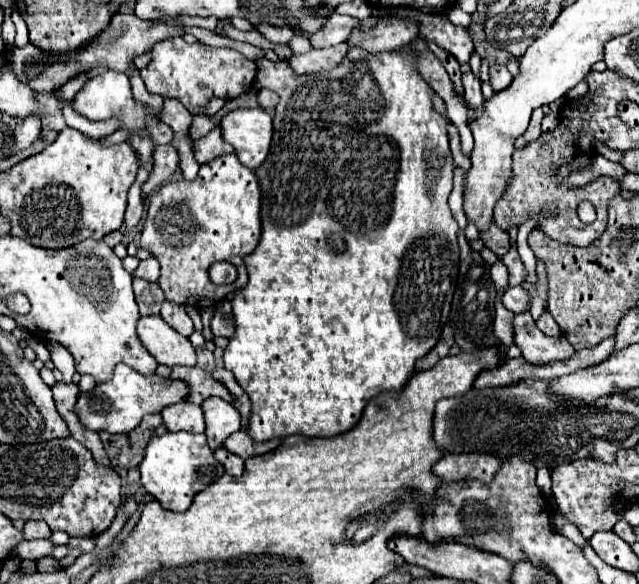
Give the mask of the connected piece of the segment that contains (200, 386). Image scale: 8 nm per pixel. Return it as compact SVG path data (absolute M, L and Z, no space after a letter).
M174 366L170 376L188 382L188 386L190 386L188 402L192 402L192 404L202 404L206 398L212 398L212 396L224 398L226 402L234 402L232 394L226 390L226 386L220 384L218 380L214 380L210 372L204 372L198 366L192 366L192 368L188 368L188 366Z

